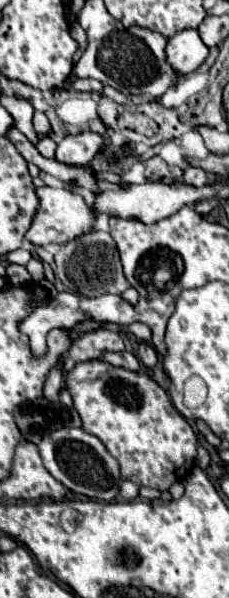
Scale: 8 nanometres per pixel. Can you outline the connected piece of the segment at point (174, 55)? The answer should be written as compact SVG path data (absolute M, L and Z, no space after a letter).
M183 30L179 36L173 36L167 42L165 56L167 64L173 68L177 76L185 76L197 70L209 54L209 48L203 44L197 30Z

